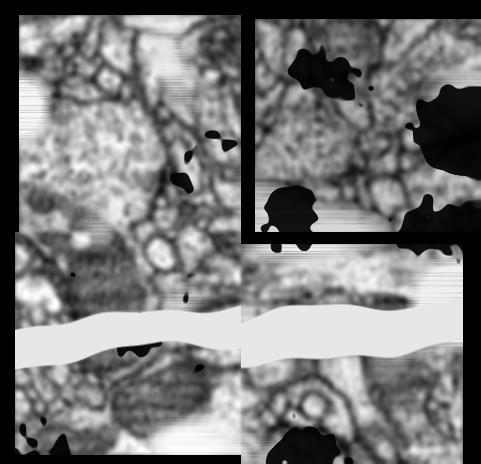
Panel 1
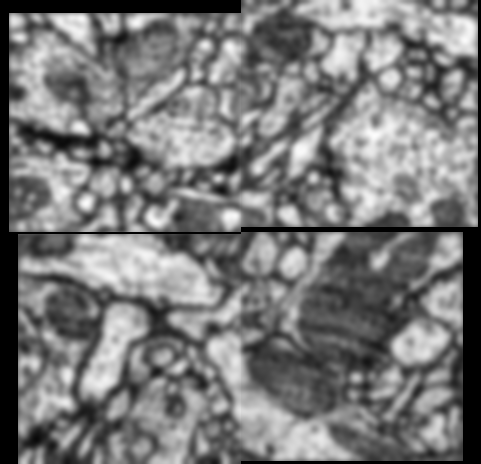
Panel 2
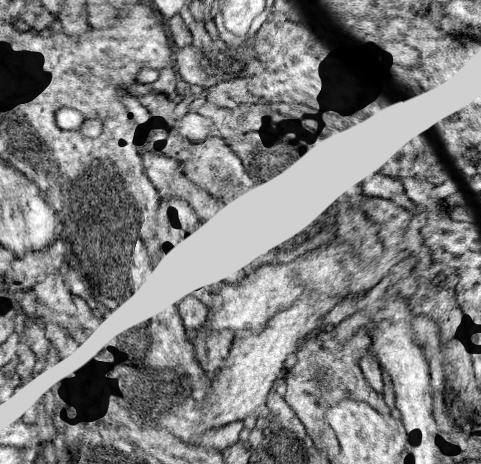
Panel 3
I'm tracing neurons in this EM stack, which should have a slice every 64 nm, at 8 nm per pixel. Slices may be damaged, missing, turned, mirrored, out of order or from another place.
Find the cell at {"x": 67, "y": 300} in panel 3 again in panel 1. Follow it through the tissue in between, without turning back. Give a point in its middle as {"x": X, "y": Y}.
{"x": 31, "y": 288}

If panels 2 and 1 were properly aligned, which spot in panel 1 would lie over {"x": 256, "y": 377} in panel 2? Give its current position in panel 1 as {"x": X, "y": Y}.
{"x": 197, "y": 407}

